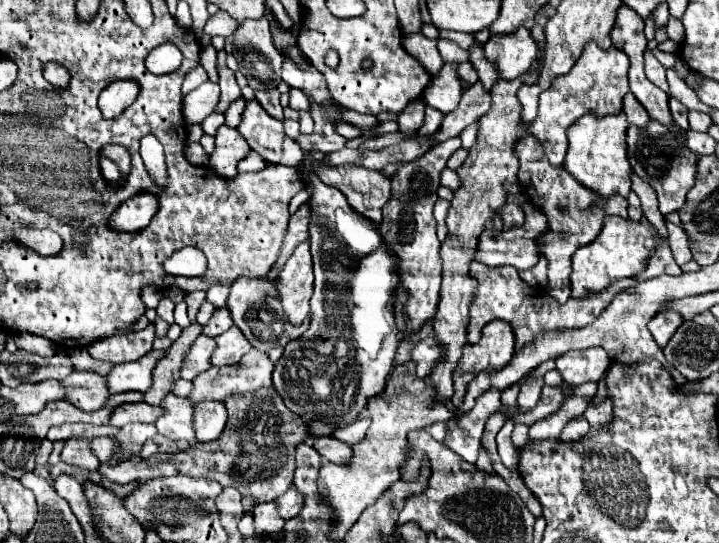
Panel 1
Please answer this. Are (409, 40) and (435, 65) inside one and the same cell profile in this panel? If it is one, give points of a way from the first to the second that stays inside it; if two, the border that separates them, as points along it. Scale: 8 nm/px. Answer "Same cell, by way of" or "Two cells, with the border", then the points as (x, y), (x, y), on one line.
Same cell, by way of (422, 54)

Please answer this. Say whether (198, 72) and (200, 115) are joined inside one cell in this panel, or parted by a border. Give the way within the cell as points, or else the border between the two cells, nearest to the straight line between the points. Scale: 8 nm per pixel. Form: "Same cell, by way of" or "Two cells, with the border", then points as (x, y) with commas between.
Two cells, with the border (184, 96), (209, 80)

